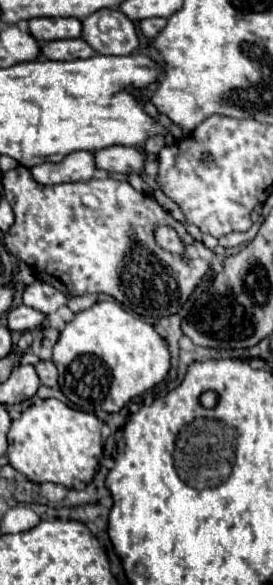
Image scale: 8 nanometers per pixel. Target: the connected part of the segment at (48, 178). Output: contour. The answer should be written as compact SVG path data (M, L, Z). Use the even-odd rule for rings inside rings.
M77 151L65 157L61 163L41 163L31 169L31 175L37 183L59 185L59 183L79 183L93 179L95 155L89 151Z

